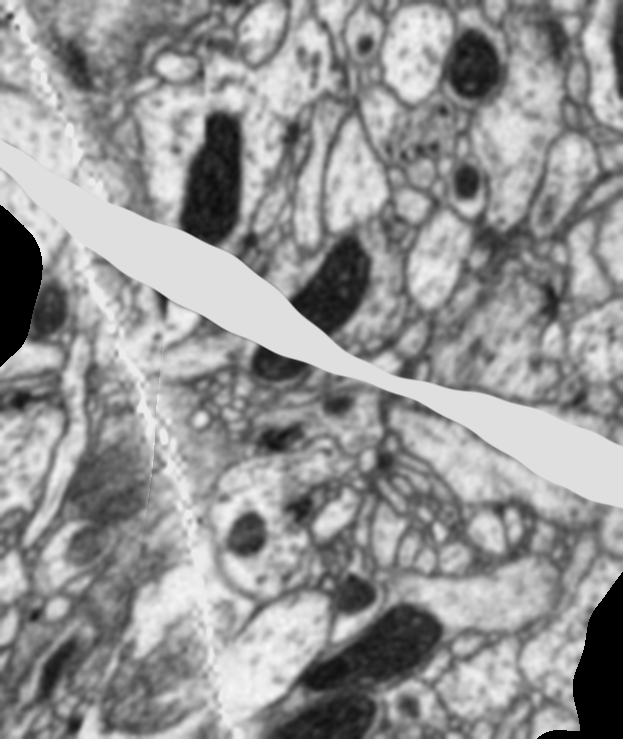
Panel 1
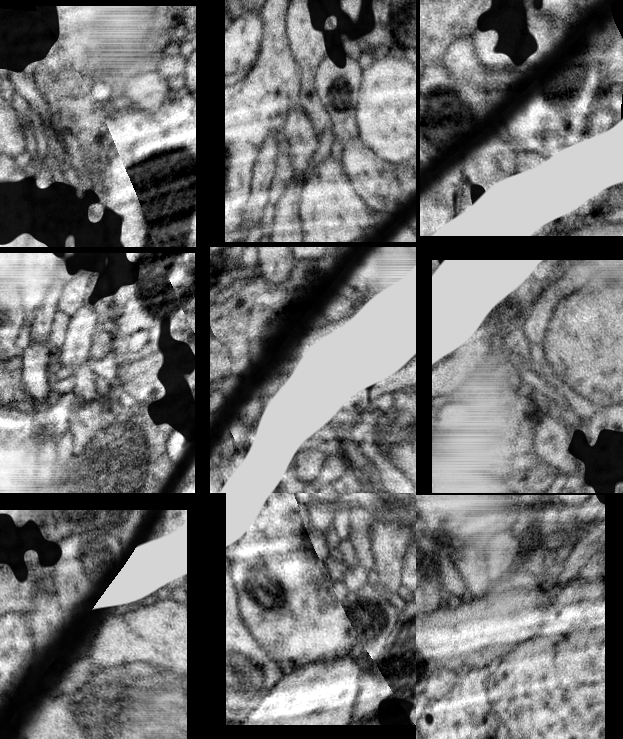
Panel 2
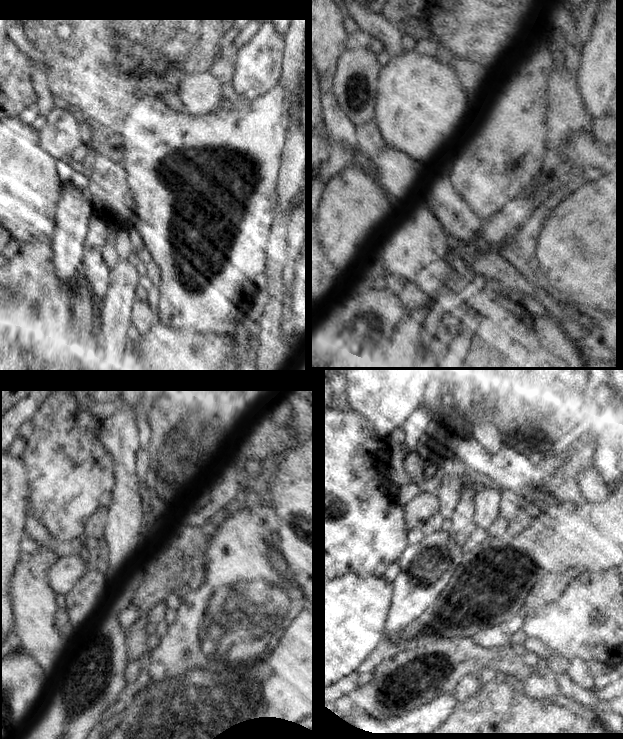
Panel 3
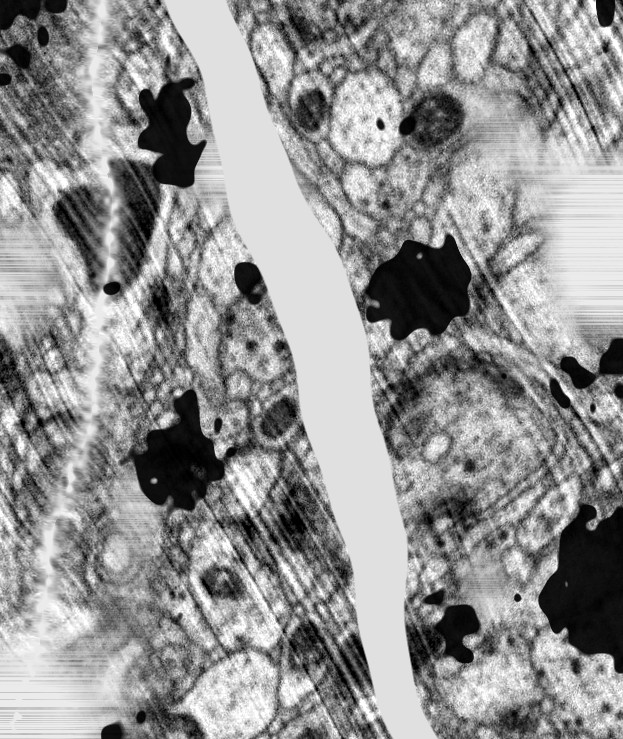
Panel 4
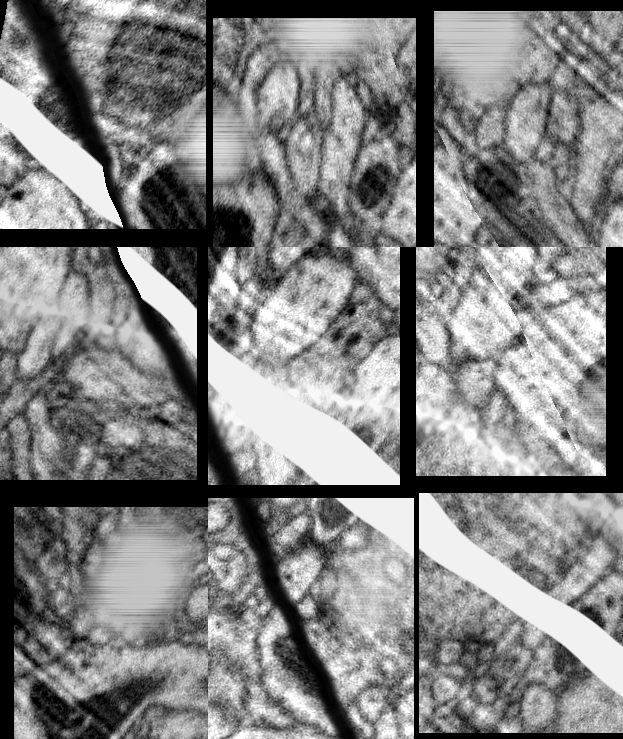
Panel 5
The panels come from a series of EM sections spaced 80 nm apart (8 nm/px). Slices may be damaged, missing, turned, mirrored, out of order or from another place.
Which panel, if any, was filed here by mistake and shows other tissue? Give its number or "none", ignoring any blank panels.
none

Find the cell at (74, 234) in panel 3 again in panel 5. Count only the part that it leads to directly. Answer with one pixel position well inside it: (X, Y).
(34, 360)

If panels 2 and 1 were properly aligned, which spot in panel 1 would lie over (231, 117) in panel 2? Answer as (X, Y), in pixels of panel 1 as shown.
(258, 95)

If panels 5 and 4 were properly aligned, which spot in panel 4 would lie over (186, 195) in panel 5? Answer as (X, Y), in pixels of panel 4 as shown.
(97, 217)

